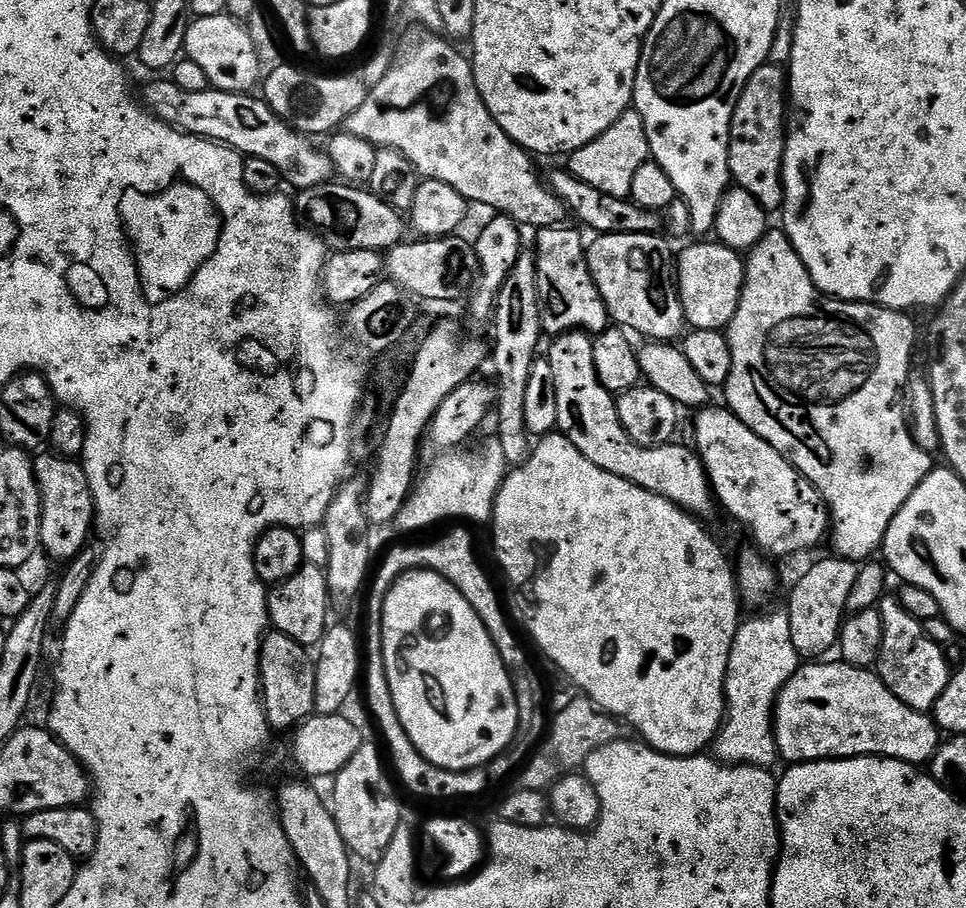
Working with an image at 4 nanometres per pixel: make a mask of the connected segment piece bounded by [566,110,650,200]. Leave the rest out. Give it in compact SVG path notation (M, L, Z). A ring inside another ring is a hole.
M629 110L620 115L618 122L614 122L610 130L598 134L594 142L571 153L567 157L566 168L582 182L590 182L594 190L602 190L602 194L627 200L630 197L630 185L634 183L634 173L638 171L638 166L642 166L649 159L646 126L636 111Z

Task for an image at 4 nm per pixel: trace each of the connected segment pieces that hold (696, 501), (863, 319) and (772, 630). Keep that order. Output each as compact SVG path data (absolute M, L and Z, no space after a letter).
M577 330L555 337L548 352L546 348L546 358L554 370L554 387L558 394L557 429L570 438L570 442L574 442L574 446L578 446L578 450L582 450L582 454L594 462L594 466L674 502L697 518L704 518L712 504L714 508L714 493L699 455L691 447L683 448L680 442L657 448L638 446L638 442L634 442L630 434L622 430L613 393L607 392L602 382L598 382L592 341L589 333Z
M769 230L747 253L744 262L744 285L742 286L742 298L738 302L738 310L734 318L729 322L726 329L728 345L730 346L730 378L723 385L722 392L728 401L727 407L739 420L746 422L758 438L770 442L778 454L782 454L795 466L800 475L805 476L818 490L828 506L828 514L834 527L830 532L830 544L836 547L837 557L854 560L857 562L867 561L881 551L884 543L884 535L894 522L898 510L914 494L917 486L928 477L934 467L933 457L924 452L915 444L906 415L906 389L908 376L914 365L912 351L916 348L916 328L912 325L911 315L896 312L893 308L880 308L876 304L861 304L855 300L833 300L819 292L816 284L810 278L802 258L794 250L790 238L782 230Z
M787 611L767 612L753 615L756 616L753 620L745 619L734 634L730 662L726 670L726 682L724 683L726 705L724 722L720 725L720 732L714 741L715 759L726 764L749 764L755 768L771 769L772 763L777 763L778 760L774 727L776 700L786 686L786 682L790 682L790 678L802 666L802 658L798 654L798 650L794 650L794 638L790 638L790 618Z

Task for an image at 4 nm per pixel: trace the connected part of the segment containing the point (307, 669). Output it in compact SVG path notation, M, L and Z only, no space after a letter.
M269 631L260 647L260 695L264 701L268 727L273 733L291 733L314 715L315 681L316 661L313 653L287 634Z

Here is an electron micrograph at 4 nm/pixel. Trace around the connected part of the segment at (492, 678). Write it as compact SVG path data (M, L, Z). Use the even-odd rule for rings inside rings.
M416 568L402 574L393 582L385 596L385 606L382 610L382 654L384 655L384 665L386 666L386 678L390 682L390 690L394 698L394 710L398 710L398 718L402 722L410 742L414 742L417 750L431 764L451 772L469 772L475 768L484 768L491 765L496 757L502 755L512 745L520 725L518 722L516 687L512 684L512 676L506 665L502 662L500 651L496 649L496 644L490 638L482 618L478 618L474 606L470 606L467 595L459 592L456 589L456 585L451 584L442 574L433 572L429 568Z

